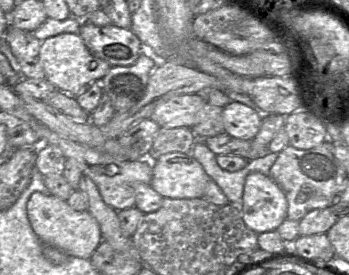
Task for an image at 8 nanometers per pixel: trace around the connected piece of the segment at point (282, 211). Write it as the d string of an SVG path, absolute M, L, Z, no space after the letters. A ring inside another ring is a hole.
M252 172L246 176L241 204L245 225L257 234L277 230L287 219L284 191L269 176Z

